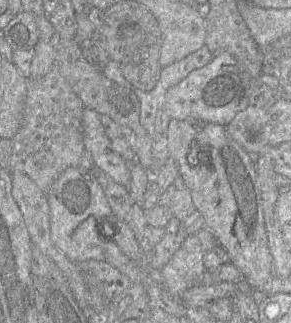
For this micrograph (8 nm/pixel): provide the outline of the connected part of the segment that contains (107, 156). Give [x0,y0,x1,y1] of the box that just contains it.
[82,108,130,185]

